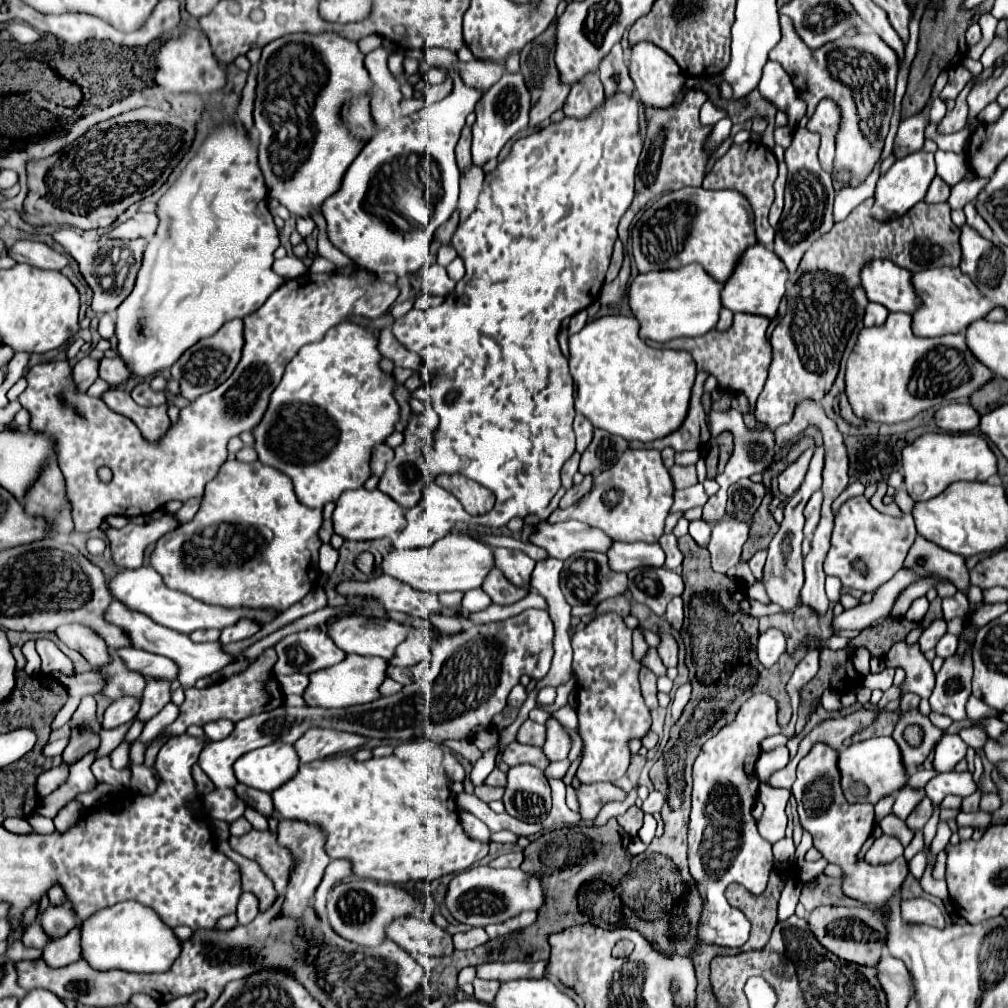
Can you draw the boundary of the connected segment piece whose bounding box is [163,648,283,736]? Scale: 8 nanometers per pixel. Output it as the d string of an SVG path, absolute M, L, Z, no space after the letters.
M267 648L257 658L257 662L251 664L239 676L233 676L229 680L211 684L209 688L203 688L203 690L187 688L185 690L185 702L181 704L179 718L171 726L167 726L163 732L165 734L169 732L173 736L179 736L179 734L183 734L193 724L195 726L205 726L207 722L215 722L215 720L221 720L221 718L227 718L231 722L239 722L241 718L247 718L247 716L253 716L253 714L259 714L259 712L269 710L271 694L273 694L273 708L281 706L283 704L283 694L281 694L279 684L277 684L277 680L273 676L273 664L275 664L275 660L277 660L275 650L273 648Z

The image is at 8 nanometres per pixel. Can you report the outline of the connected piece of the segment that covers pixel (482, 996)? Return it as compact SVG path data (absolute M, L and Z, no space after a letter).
M475 978L475 980L473 980L473 986L475 986L475 998L477 998L479 1002L491 1004L491 1002L495 1000L495 994L499 992L501 982L499 982L499 980L483 980L483 978Z

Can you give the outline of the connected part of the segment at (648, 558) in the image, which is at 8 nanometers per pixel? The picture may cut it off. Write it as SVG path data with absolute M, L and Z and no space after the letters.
M615 542L607 550L607 558L611 570L615 572L627 572L637 566L663 566L665 562L665 554L657 542L655 544Z

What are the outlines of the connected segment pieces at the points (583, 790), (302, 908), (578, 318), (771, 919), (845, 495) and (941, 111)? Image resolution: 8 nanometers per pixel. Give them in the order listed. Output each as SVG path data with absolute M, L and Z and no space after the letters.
M581 784L577 788L577 798L581 804L581 818L595 820L607 802L621 802L627 798L627 792L615 784Z
M281 818L281 822L279 822L279 844L291 848L291 852L297 856L297 866L291 874L291 882L287 886L287 894L285 894L285 900L283 900L283 906L281 906L281 916L303 918L307 914L307 908L311 906L311 900L313 900L317 886L321 884L323 872L325 872L327 864L331 862L331 858L327 858L327 852L323 850L325 830L319 828L319 826L311 826L309 822Z
M581 310L579 314L575 314L575 316L571 318L571 324L569 324L569 336L577 334L585 324L587 324L587 312Z
M771 870L767 888L763 894L751 894L747 888L733 883L725 891L725 896L732 906L740 909L751 922L751 932L748 941L741 947L740 951L757 950L763 948L775 927L775 908L779 894L787 880L791 880L795 874L791 870Z
M857 480L857 482L853 482L853 484L849 484L849 486L841 493L841 495L833 502L833 513L835 514L840 506L849 498L862 495L863 490L865 490L865 486L863 486L859 480Z
M935 98L932 101L931 109L929 112L929 120L931 122L940 122L941 119L946 114L946 105L942 102L941 99Z

